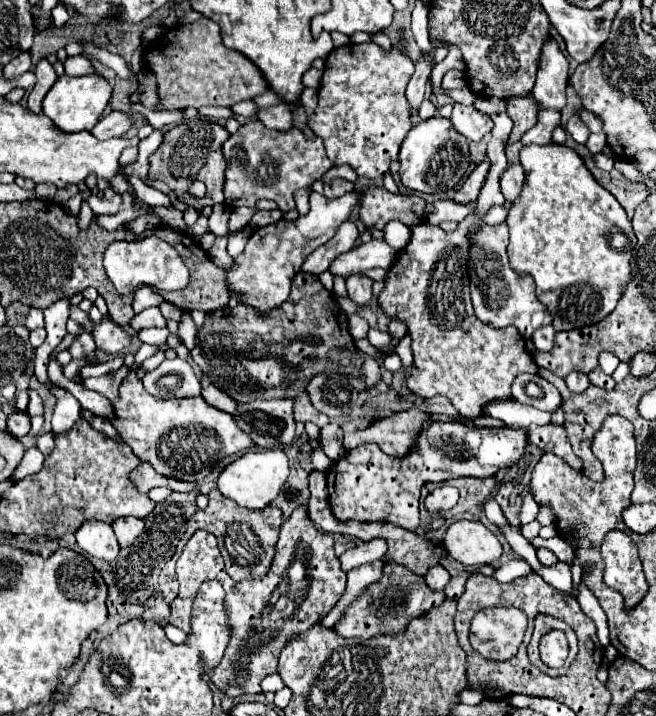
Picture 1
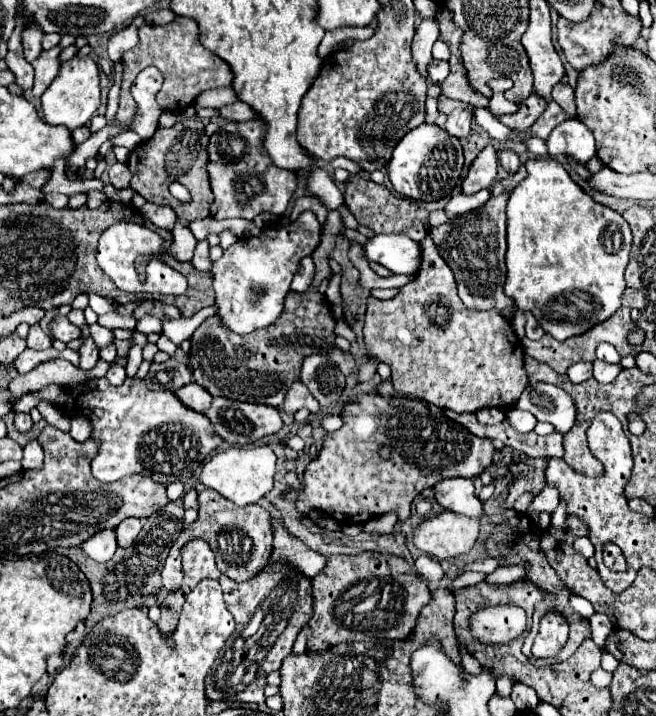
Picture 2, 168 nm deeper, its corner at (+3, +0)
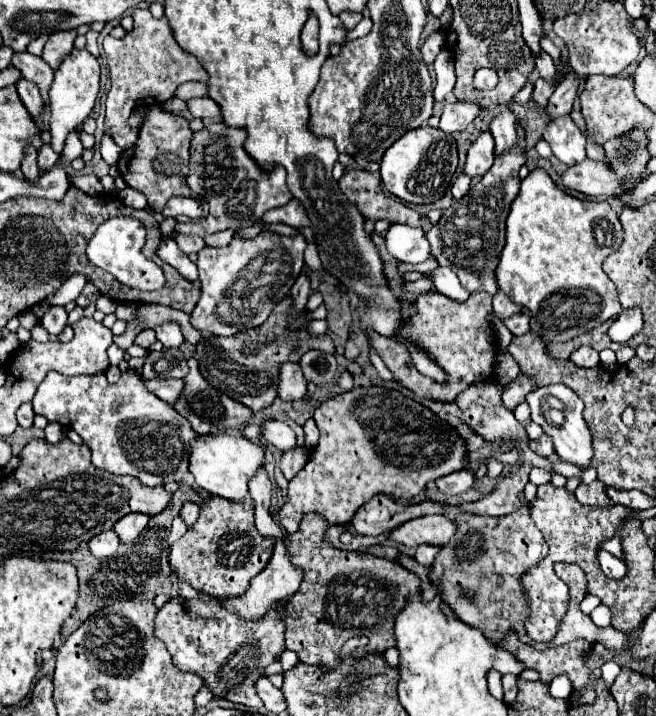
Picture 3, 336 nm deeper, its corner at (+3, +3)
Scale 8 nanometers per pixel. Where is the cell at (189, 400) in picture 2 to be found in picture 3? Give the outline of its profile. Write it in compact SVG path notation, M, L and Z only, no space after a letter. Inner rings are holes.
M149 379L149 381L145 381L145 387L153 395L157 395L159 399L163 399L171 405L179 399L179 393L183 389L183 381L181 379Z

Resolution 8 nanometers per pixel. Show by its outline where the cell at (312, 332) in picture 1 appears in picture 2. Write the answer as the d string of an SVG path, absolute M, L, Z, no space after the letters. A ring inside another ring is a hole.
M311 288L305 292L291 290L287 294L283 314L267 326L267 330L231 334L231 330L223 330L223 322L219 322L219 318L209 316L191 336L189 362L193 368L193 380L207 388L213 396L279 408L291 384L299 380L301 364L309 354L327 354L345 376L357 372L353 354L343 352L329 342L329 338L335 338L333 324L335 316L331 312L331 304L319 290ZM325 324L331 324L327 326L331 330L325 330Z

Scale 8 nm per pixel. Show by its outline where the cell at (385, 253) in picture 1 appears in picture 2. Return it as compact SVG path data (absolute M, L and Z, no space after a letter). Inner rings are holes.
M377 234L367 240L365 256L393 274L415 274L421 262L421 248L403 234Z

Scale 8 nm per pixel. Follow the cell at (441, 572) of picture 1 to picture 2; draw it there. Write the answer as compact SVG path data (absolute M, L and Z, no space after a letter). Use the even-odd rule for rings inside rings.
M419 556L419 558L415 560L415 568L417 568L417 572L421 574L421 578L427 580L427 582L439 582L439 580L443 578L443 568L441 568L441 564L439 564L437 560L429 558L429 556Z

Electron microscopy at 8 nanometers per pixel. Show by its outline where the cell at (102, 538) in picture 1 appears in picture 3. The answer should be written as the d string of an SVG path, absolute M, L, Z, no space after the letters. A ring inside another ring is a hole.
M105 531L89 541L89 549L95 557L111 557L119 549L119 537L113 531Z

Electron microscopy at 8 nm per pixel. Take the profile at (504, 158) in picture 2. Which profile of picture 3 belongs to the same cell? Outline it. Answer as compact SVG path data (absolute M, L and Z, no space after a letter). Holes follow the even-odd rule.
M509 109L493 117L489 131L491 131L493 139L495 139L495 153L499 153L499 151L503 151L503 149L507 149L507 147L511 147L515 143L515 139L517 139L515 121L517 121L517 117Z

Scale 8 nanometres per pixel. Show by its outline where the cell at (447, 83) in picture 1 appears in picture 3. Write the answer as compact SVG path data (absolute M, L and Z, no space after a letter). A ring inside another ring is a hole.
M439 29L421 45L421 53L423 53L423 59L425 59L427 65L431 65L435 61L435 57L439 55L443 43L445 43L445 33Z

